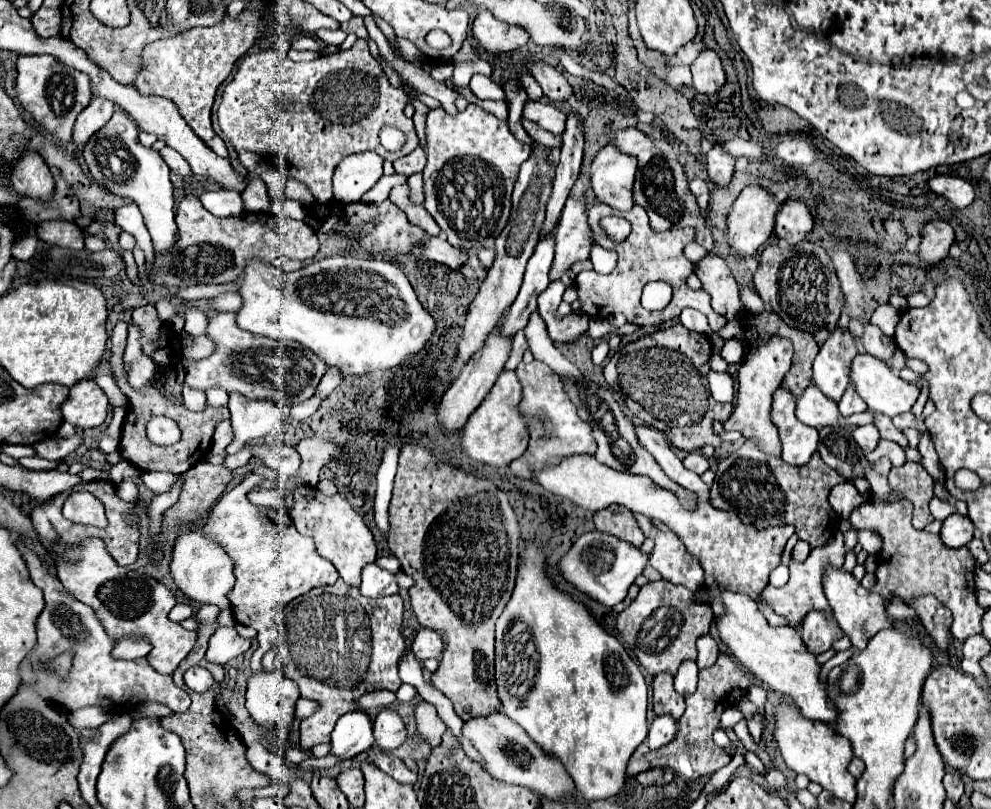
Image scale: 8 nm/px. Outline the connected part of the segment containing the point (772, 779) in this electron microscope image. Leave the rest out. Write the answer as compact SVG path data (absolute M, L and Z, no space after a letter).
M777 769L769 770L765 775L765 779L768 782L769 787L773 790L778 790L787 783L783 773Z

